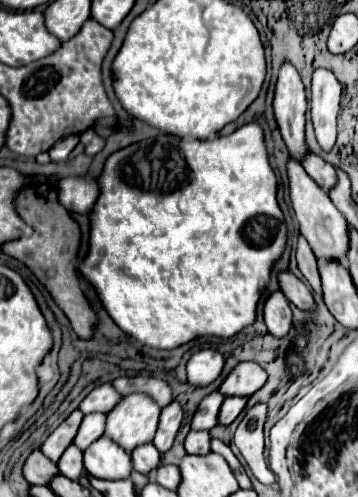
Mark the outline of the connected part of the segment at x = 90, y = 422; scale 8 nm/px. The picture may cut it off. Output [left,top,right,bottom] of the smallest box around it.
[75,414,105,450]

